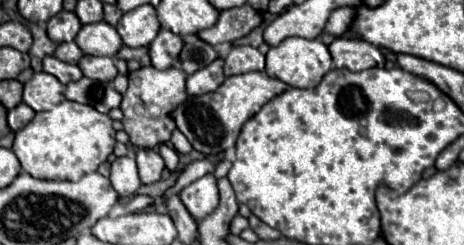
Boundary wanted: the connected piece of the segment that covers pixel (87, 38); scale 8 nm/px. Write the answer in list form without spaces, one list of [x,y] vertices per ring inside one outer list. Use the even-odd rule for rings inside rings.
[[[108,22],[86,24],[76,36],[76,44],[84,54],[92,56],[114,56],[122,48],[122,38]]]

